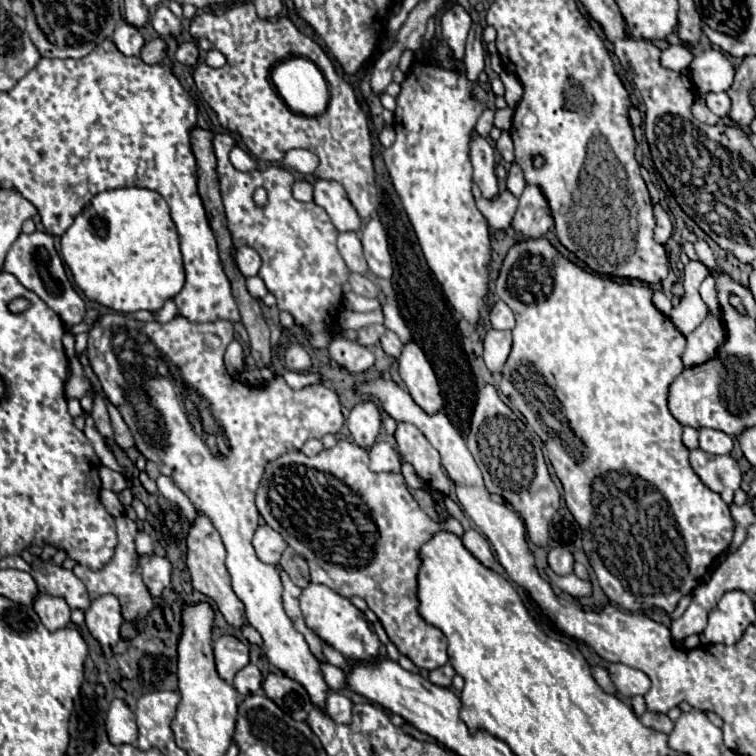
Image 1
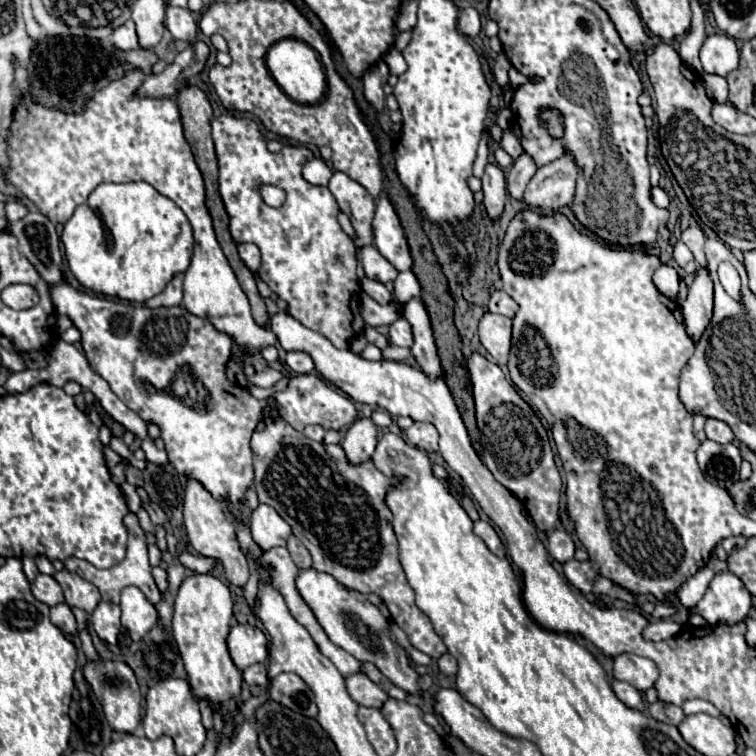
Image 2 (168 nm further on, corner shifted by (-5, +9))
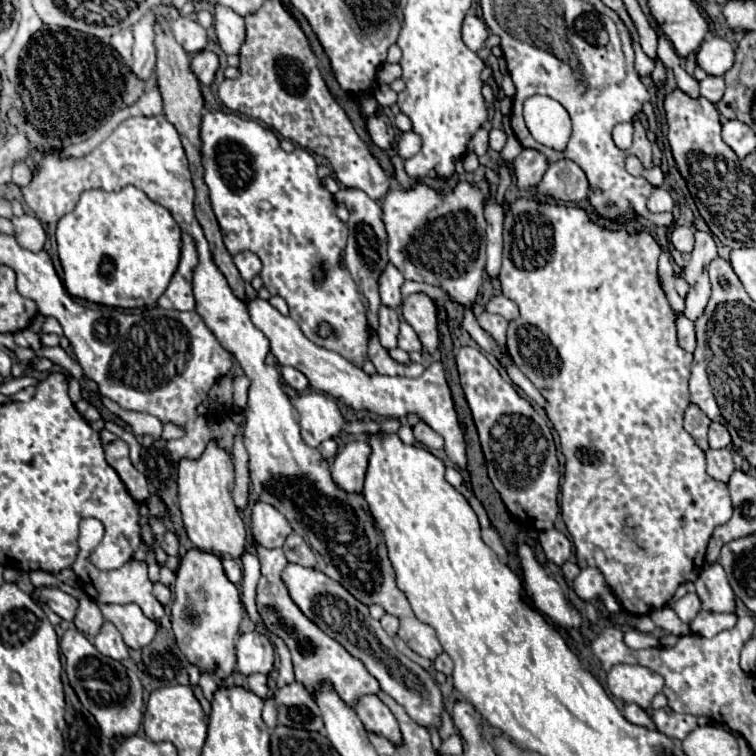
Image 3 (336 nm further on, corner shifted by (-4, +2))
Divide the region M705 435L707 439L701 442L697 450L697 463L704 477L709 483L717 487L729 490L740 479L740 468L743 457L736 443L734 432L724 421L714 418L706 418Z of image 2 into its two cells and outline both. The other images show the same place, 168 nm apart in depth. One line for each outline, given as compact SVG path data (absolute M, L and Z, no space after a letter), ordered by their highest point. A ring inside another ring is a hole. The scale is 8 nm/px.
M706 418L705 435L709 441L715 441L715 443L736 443L734 432L730 426L719 419Z
M705 439L698 446L697 463L709 483L729 490L740 479L743 457L738 443L720 444Z

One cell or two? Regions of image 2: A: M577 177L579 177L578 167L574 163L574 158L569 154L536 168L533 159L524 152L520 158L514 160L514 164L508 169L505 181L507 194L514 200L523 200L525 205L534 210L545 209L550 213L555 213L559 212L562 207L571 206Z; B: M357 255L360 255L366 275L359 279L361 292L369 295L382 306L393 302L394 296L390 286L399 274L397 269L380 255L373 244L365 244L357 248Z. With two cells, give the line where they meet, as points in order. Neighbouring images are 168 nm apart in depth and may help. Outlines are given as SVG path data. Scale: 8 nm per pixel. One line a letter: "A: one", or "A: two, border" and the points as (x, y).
A: two, border (537, 168), (523, 190), (523, 199)
B: two, border (365, 277), (378, 279), (390, 285)

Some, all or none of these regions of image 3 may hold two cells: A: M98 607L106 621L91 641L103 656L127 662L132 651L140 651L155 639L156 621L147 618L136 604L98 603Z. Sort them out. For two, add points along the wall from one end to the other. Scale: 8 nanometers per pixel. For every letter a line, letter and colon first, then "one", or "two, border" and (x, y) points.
A: two, border (105, 621), (110, 621), (114, 625), (131, 651)

